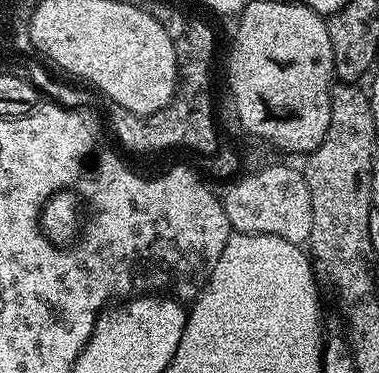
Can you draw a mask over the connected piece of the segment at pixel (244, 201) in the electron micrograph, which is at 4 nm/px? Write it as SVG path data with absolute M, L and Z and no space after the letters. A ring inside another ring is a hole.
M272 164L269 168L260 168L257 172L241 175L235 182L227 185L228 193L223 193L222 203L226 218L238 232L261 232L281 236L291 244L303 245L312 232L312 195L308 183L304 181L303 171L288 164Z

